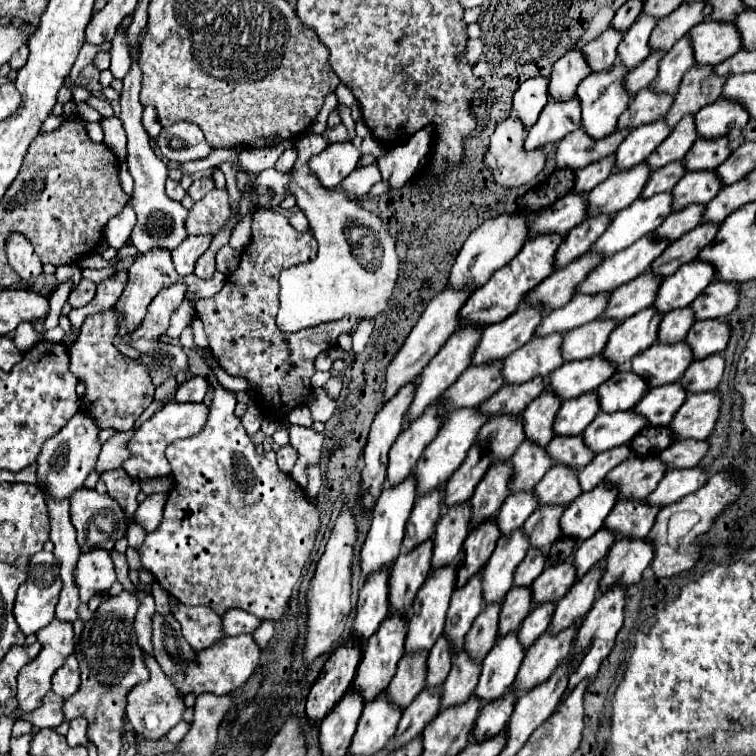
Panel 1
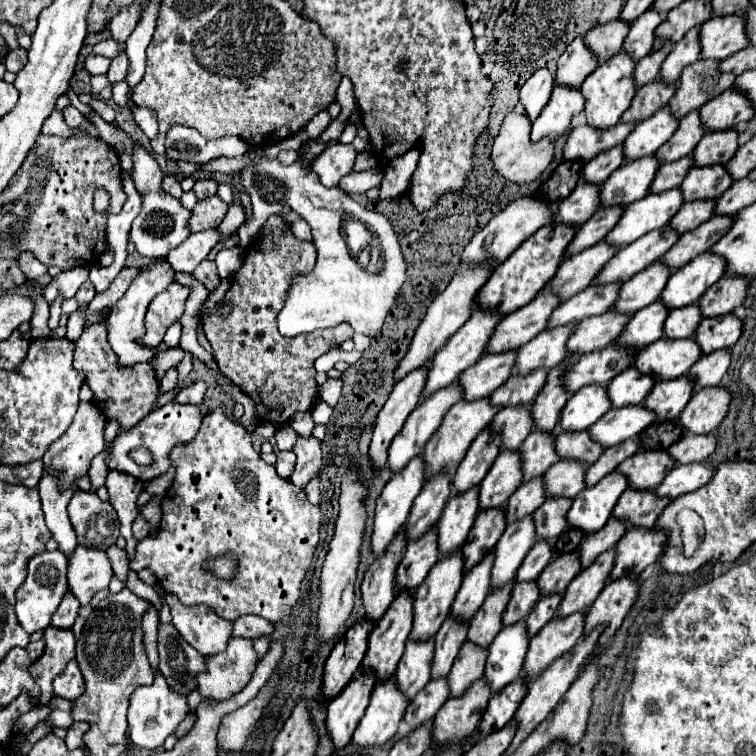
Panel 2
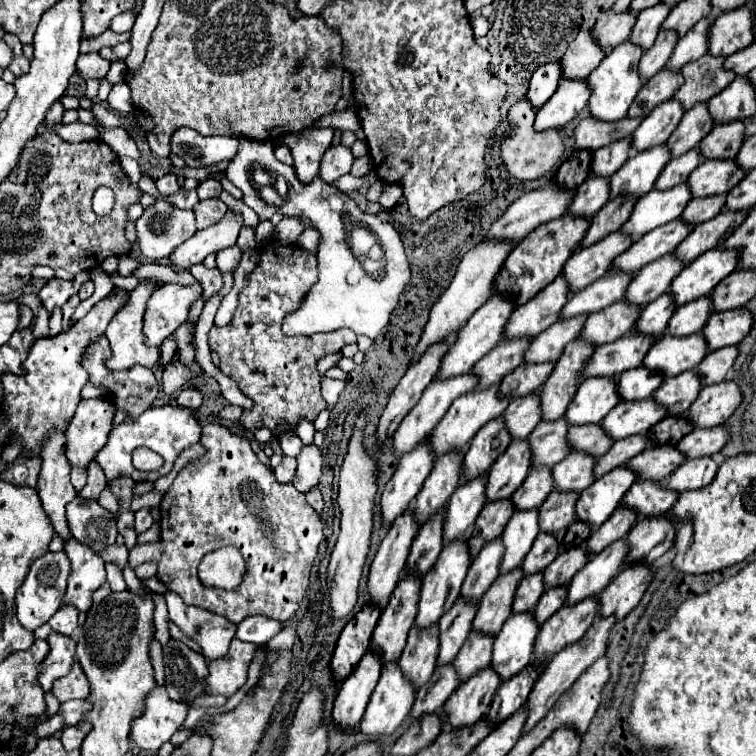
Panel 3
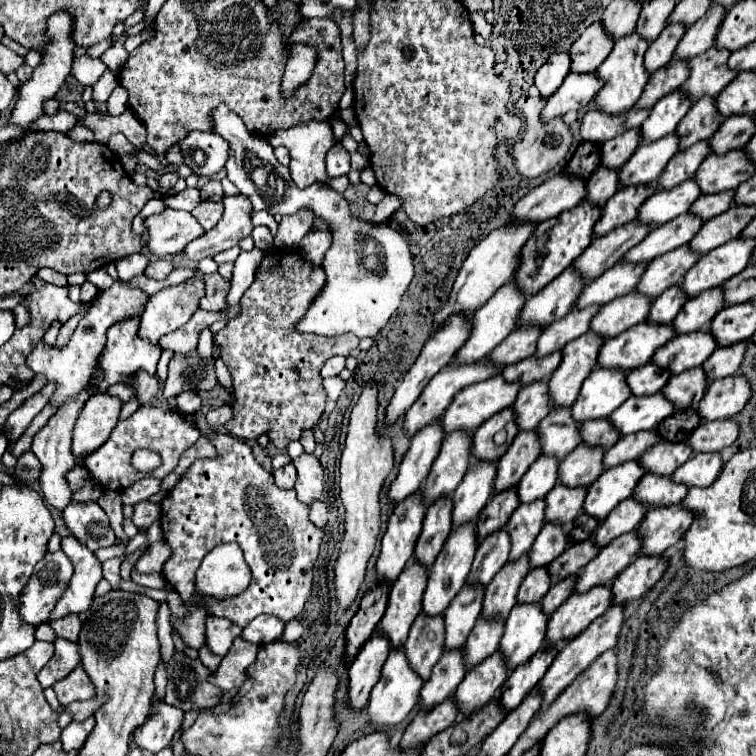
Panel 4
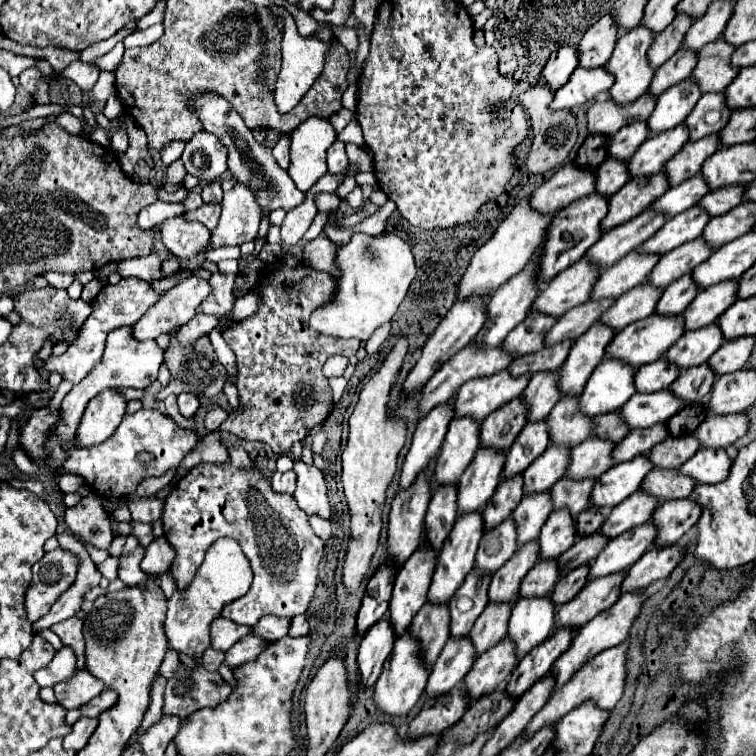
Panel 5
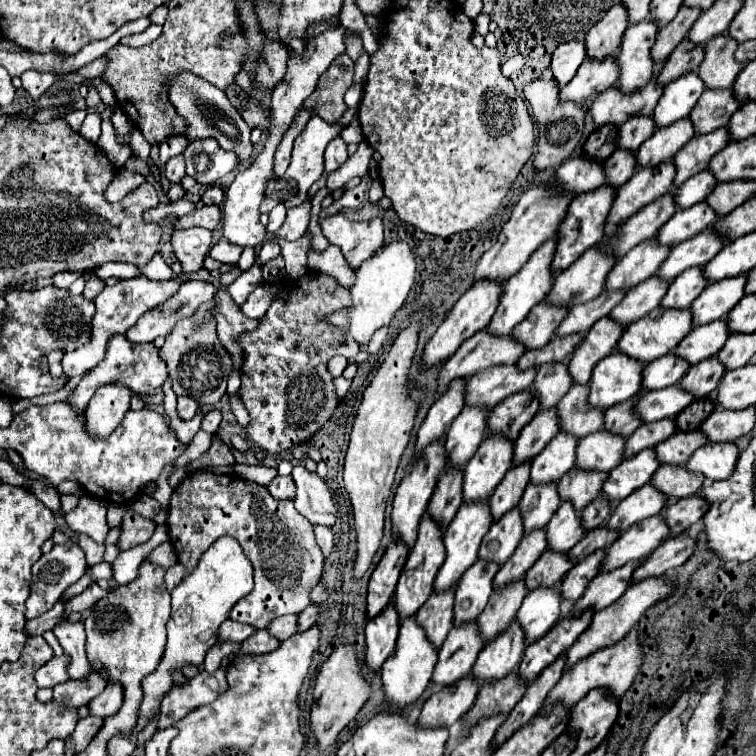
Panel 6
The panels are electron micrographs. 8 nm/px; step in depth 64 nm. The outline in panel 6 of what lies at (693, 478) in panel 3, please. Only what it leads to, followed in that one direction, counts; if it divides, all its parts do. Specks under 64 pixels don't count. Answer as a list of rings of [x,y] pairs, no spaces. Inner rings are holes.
[[[708,442],[694,452],[686,468],[692,472],[702,472],[706,478],[712,480],[724,480],[734,472],[738,454],[740,450],[734,442]]]

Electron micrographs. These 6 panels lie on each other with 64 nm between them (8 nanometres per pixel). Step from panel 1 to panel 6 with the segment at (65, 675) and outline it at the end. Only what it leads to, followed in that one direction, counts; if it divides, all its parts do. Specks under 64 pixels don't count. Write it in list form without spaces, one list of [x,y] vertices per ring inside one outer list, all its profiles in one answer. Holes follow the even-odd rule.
[[[90,672],[88,680],[68,680],[54,688],[54,700],[64,706],[86,706],[92,698],[96,698],[106,688],[102,676]]]

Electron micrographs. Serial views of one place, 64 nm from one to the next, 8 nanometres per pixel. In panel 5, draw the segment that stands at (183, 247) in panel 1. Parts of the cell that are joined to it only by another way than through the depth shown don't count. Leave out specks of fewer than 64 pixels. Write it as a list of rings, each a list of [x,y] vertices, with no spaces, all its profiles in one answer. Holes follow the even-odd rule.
[[[236,182],[232,190],[224,192],[220,224],[212,230],[210,246],[242,246],[258,236],[260,206],[256,202],[256,190],[248,184]]]

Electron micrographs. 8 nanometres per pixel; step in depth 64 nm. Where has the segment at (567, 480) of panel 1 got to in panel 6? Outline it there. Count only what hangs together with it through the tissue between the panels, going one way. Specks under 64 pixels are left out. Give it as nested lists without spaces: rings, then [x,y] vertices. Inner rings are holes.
[[[606,430],[584,436],[576,450],[576,466],[582,470],[610,472],[624,460],[624,440],[624,436]]]

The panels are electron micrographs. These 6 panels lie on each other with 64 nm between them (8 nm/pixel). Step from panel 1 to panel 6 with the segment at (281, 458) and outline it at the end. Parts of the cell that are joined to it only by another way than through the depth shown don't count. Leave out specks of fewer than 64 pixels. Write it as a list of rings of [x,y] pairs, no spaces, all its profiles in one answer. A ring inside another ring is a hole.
[[[276,476],[266,488],[276,500],[294,500],[294,496],[296,496],[292,476]]]

